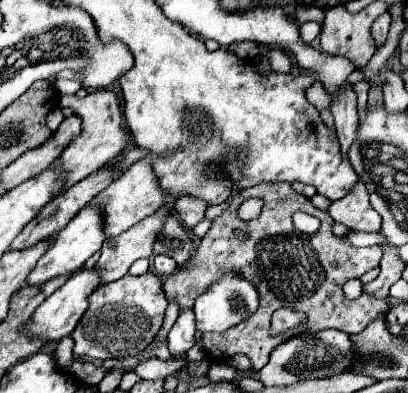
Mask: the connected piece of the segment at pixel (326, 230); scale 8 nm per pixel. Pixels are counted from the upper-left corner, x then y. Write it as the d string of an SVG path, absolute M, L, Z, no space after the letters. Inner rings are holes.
M275 182L275 184L259 184L253 188L241 190L231 204L223 210L221 216L217 216L209 228L209 232L203 236L195 256L185 268L177 268L163 284L165 296L167 298L177 298L181 308L193 306L195 298L209 288L211 282L215 282L223 272L239 272L239 276L247 276L251 280L259 294L263 304L259 310L241 322L239 326L227 330L227 332L203 333L201 340L206 354L211 360L227 360L235 354L245 354L251 360L253 370L261 370L269 362L269 354L273 352L275 344L281 344L294 335L309 332L315 334L325 328L335 328L343 330L347 334L363 332L363 328L379 314L387 310L387 300L373 300L371 296L362 294L359 300L347 300L343 294L343 284L349 278L359 278L367 270L379 266L379 260L383 256L379 246L371 248L355 248L351 246L345 236L335 236L331 232L333 220L327 212L315 208L309 198L303 194L293 192L289 182ZM251 198L263 198L265 206L259 218L251 222L241 222L237 218L237 206ZM301 210L301 212L313 212L313 216L321 218L321 228L317 234L301 234L295 230L291 216ZM245 230L247 240L239 242L237 234ZM279 308L293 308L301 310L307 314L307 324L296 327L286 335L269 336L269 324L271 324L271 314Z

